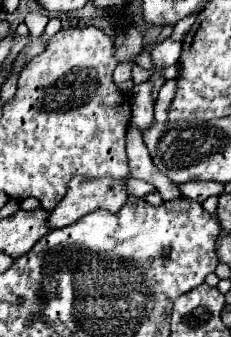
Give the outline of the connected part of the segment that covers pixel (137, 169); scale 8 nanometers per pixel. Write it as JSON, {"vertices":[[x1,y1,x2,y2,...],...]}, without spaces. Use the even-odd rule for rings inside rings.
{"vertices":[[134,124,128,128,126,134,126,153,132,178,140,178,154,184,164,200,174,200,176,196,180,196,180,192,176,192,176,186,154,166,144,144,142,132]]}

